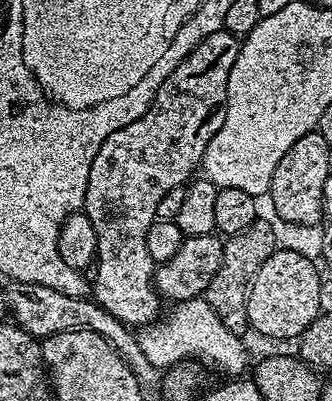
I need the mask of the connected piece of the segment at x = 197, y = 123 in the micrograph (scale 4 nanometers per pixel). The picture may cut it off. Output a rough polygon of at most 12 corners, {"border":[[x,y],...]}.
{"border":[[239,36],[204,37],[92,157],[92,298],[159,318],[148,229],[224,125]]}

